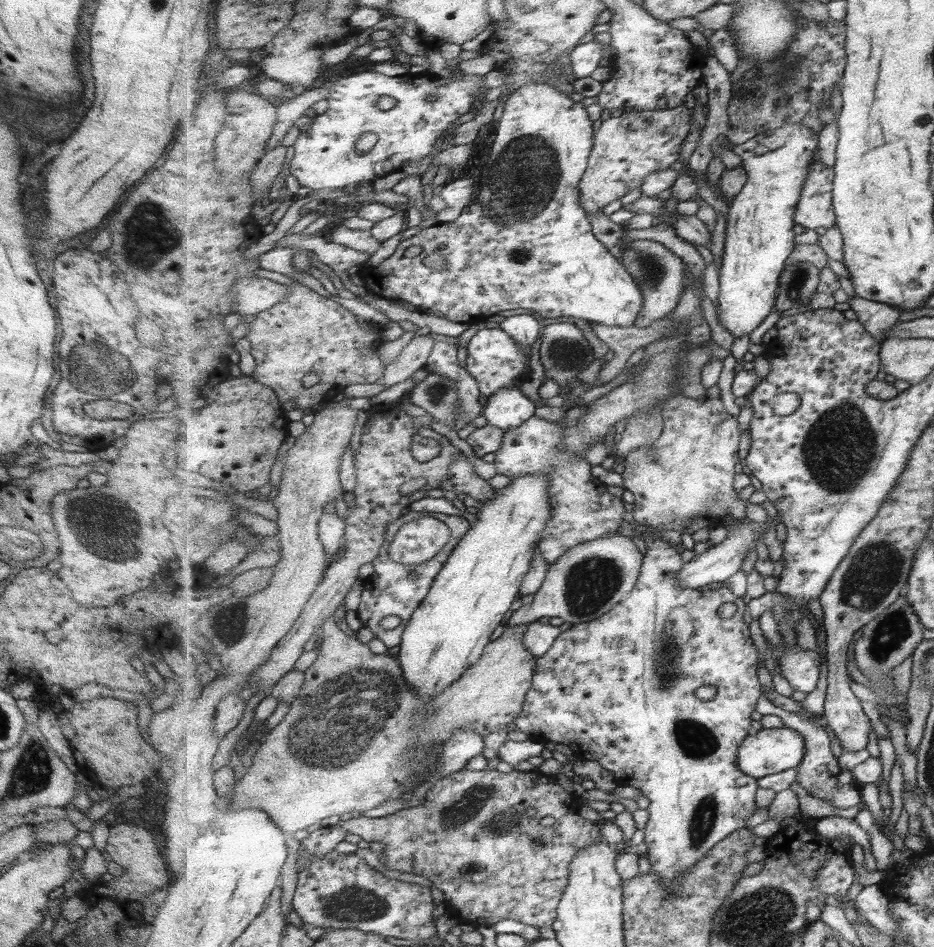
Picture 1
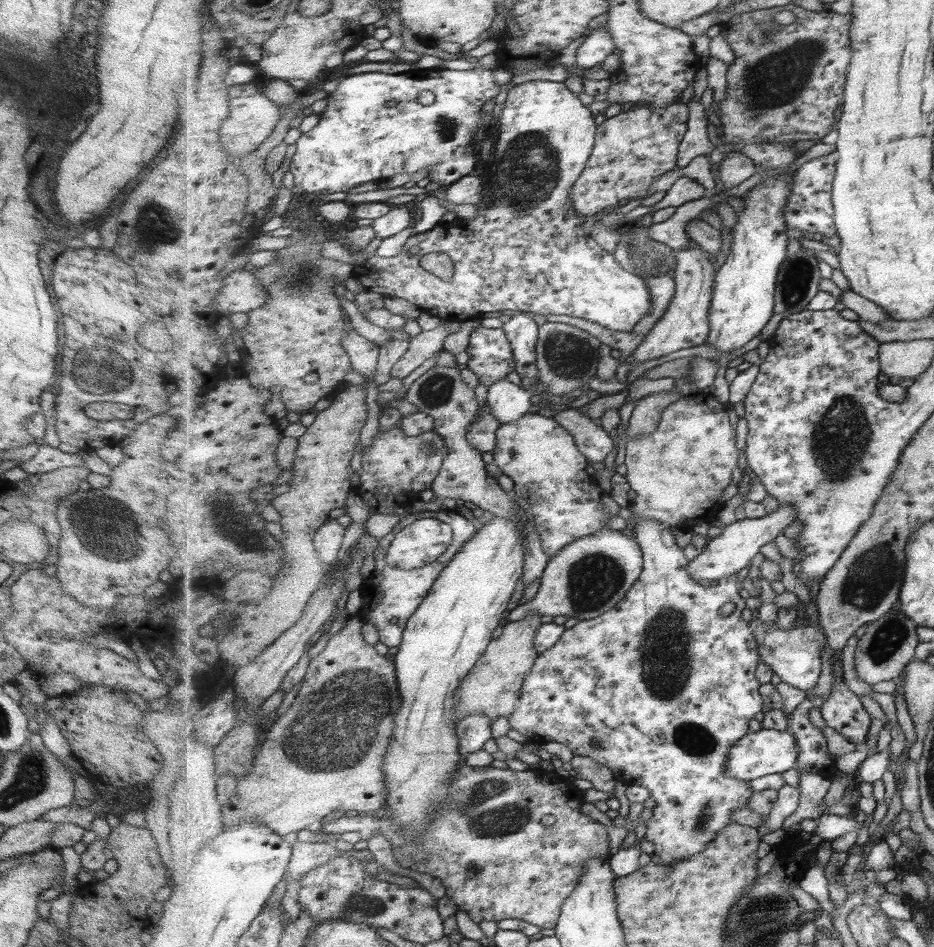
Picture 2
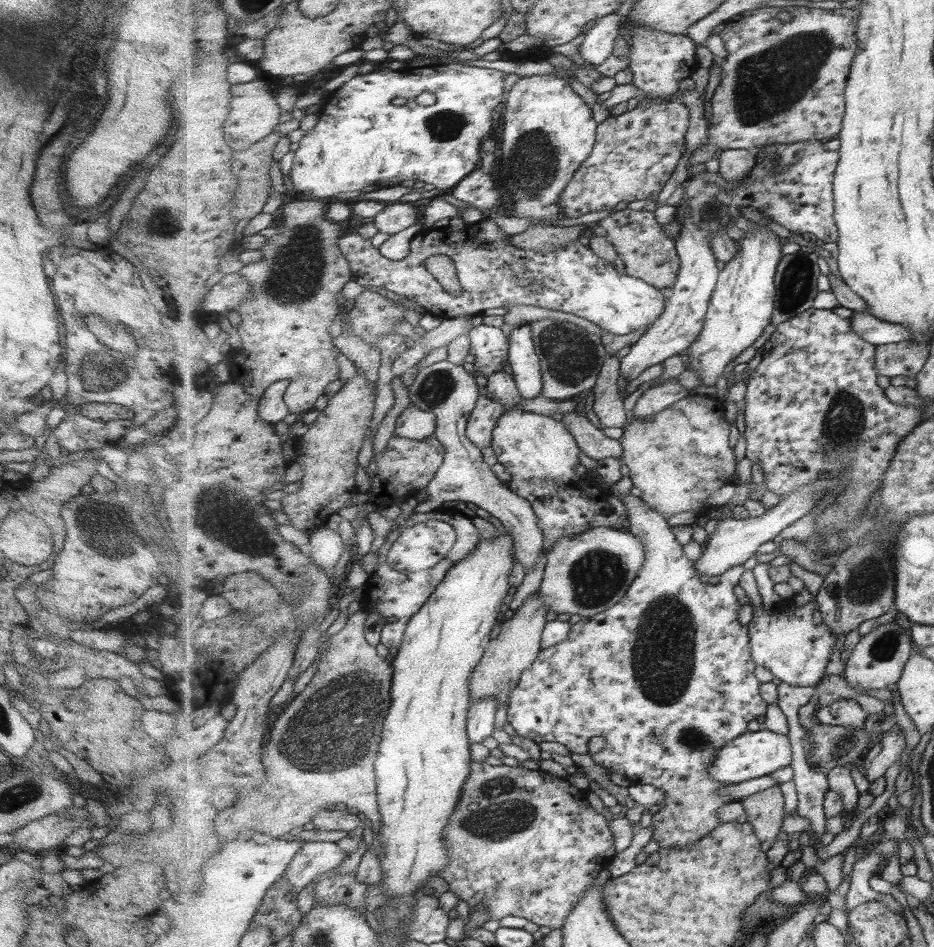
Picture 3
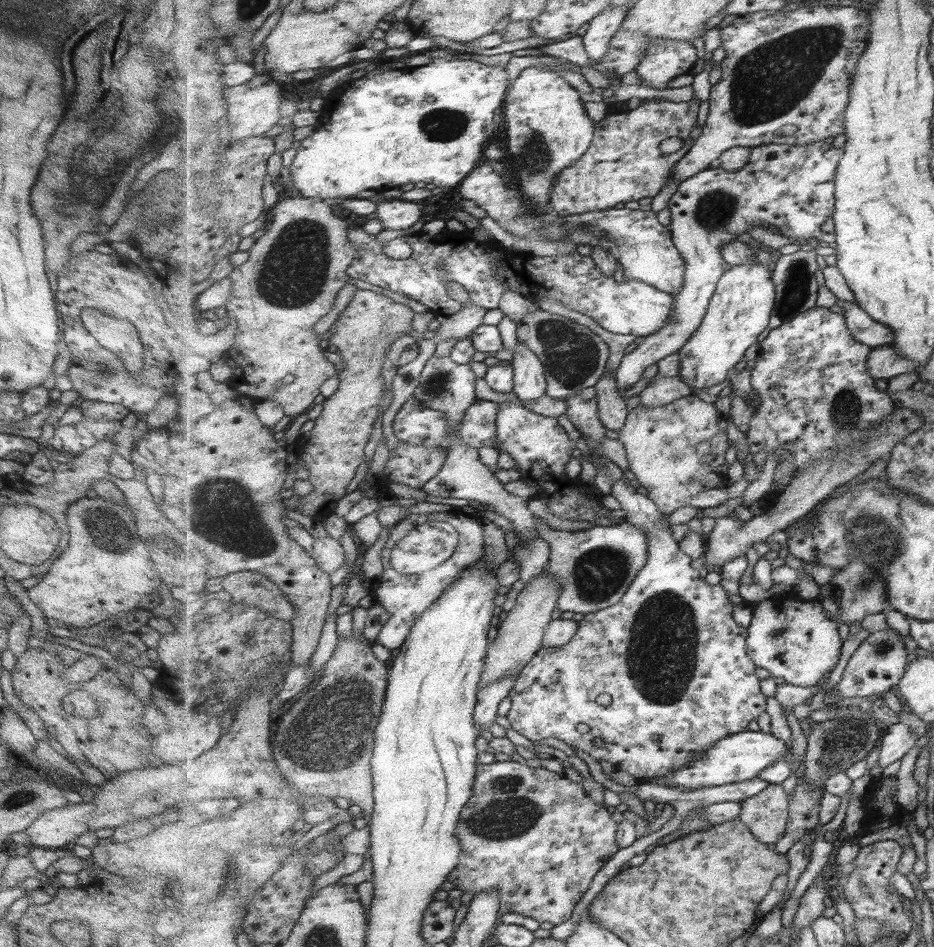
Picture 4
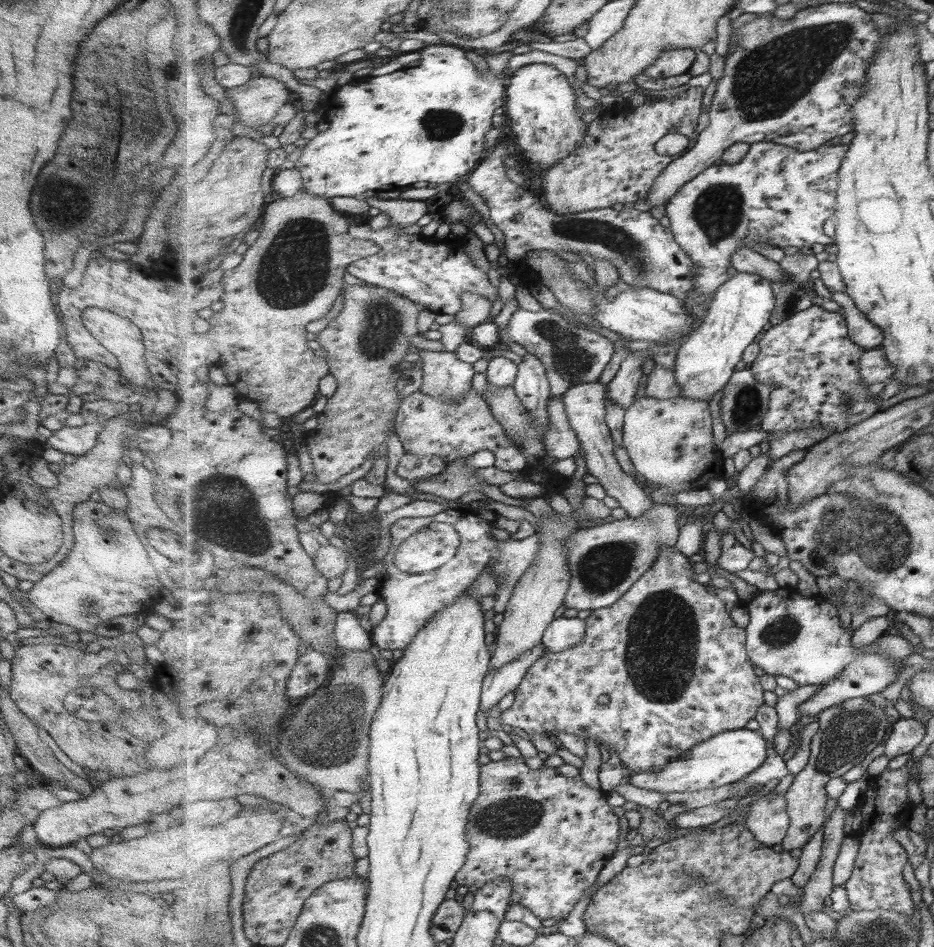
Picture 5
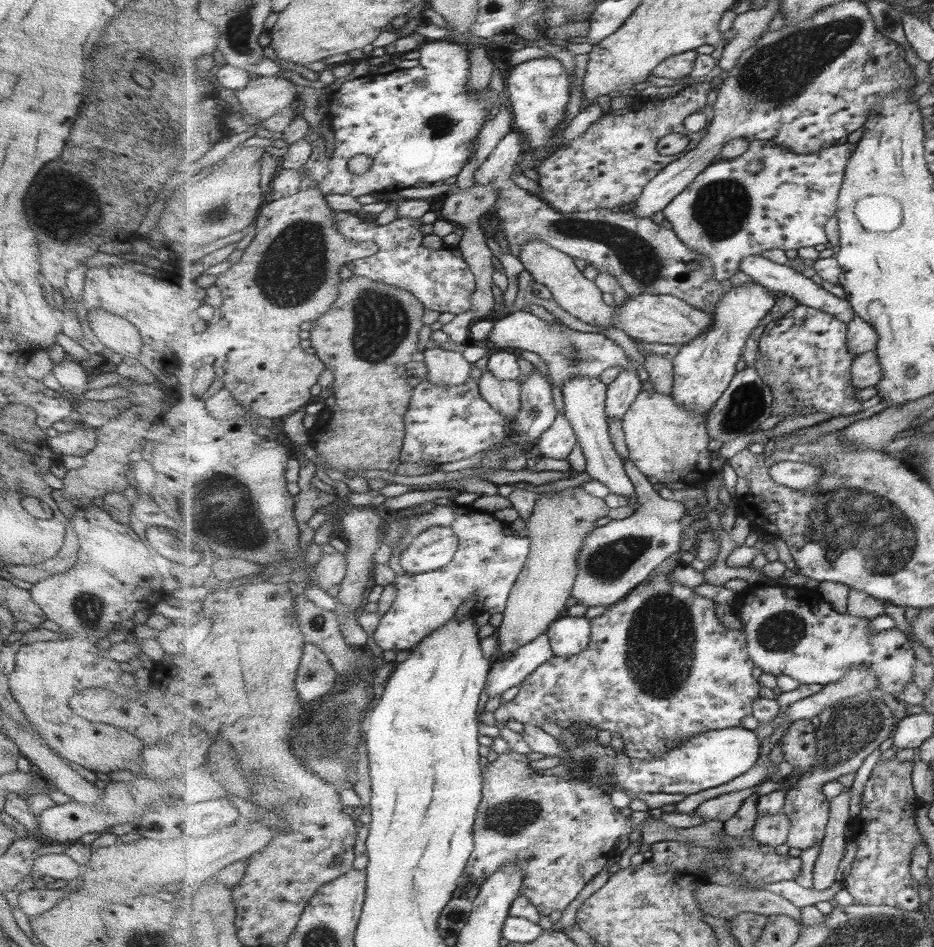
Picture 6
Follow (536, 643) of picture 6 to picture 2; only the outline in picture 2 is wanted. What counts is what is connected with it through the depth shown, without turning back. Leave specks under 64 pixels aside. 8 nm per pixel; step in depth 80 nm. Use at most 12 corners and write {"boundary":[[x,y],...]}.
{"boundary":[[474,713],[458,724],[460,751],[467,756],[493,738],[492,719]]}

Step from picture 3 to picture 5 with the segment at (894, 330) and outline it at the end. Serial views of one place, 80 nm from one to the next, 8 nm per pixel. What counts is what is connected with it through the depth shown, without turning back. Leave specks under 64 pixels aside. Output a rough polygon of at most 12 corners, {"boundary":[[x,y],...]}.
{"boundary":[[830,289],[844,308],[850,339],[865,350],[881,348],[883,331],[846,292]]}

